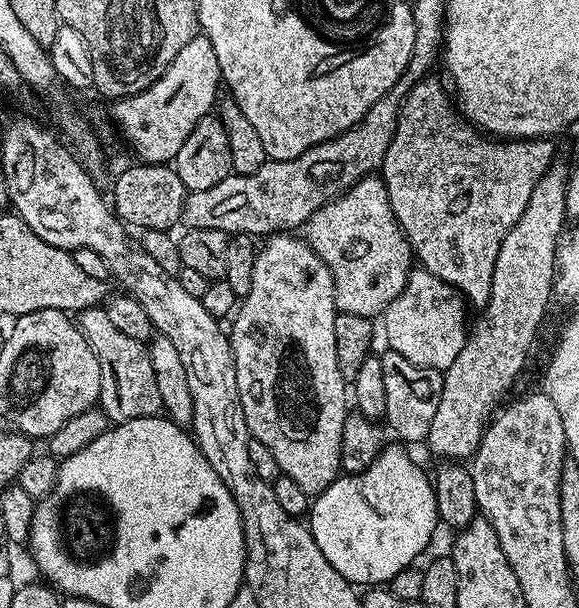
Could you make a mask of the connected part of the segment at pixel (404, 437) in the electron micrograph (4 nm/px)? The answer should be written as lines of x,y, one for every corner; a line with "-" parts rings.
390,349
381,355
381,370
385,377
385,423
396,435
396,440
404,444
422,444
433,425
433,417
437,413
437,405
443,392
443,372
424,369
413,365
413,361
405,361
401,353

